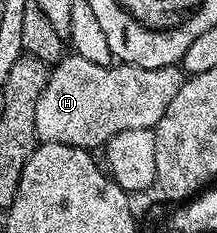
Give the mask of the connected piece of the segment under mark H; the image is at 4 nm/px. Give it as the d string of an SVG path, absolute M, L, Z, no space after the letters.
M75 53L66 54L61 62L50 70L47 85L43 93L39 93L39 105L35 105L35 129L38 140L41 143L101 149L107 140L115 137L115 133L123 133L123 129L152 129L156 127L159 117L167 113L167 105L175 101L175 93L179 93L186 78L185 72L177 65L143 69L118 62L108 67L95 65L92 61L87 61L87 57L79 57Z

